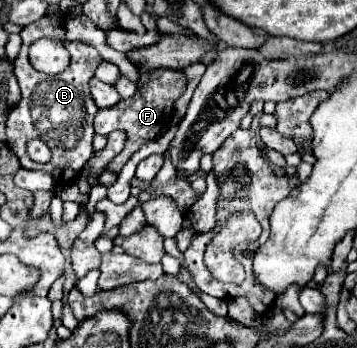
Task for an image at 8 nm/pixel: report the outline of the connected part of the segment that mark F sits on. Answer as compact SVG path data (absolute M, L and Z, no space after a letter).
M135 65L139 71L139 81L137 81L137 93L129 99L121 99L117 105L109 107L109 109L99 109L95 115L95 133L97 135L107 135L115 129L123 129L127 133L127 143L123 147L123 151L109 161L109 171L113 173L121 173L123 165L131 159L131 155L145 145L147 141L153 141L155 137L159 137L167 127L169 121L173 117L173 105L179 99L179 95L185 91L185 75L183 71L173 71L173 69L157 69L157 71L141 71L139 65Z

